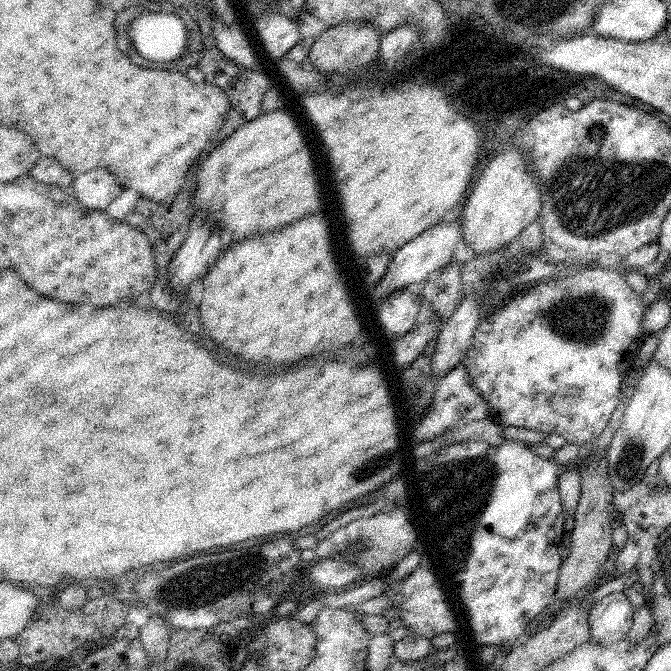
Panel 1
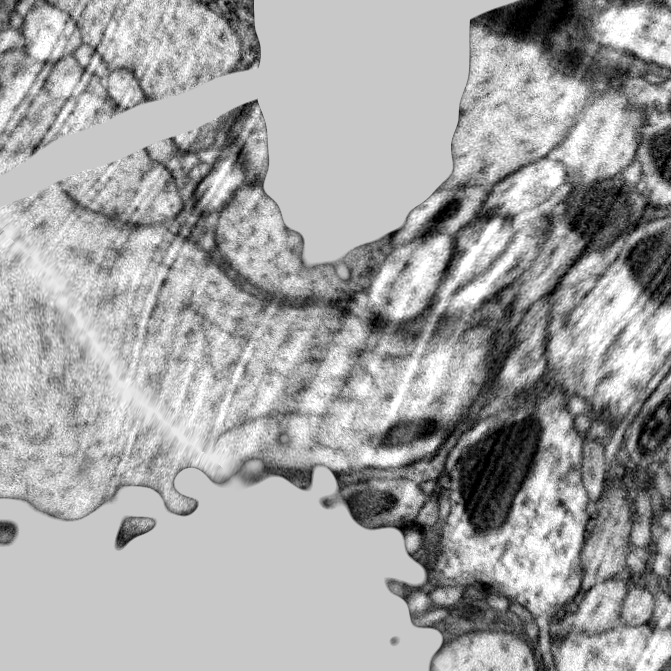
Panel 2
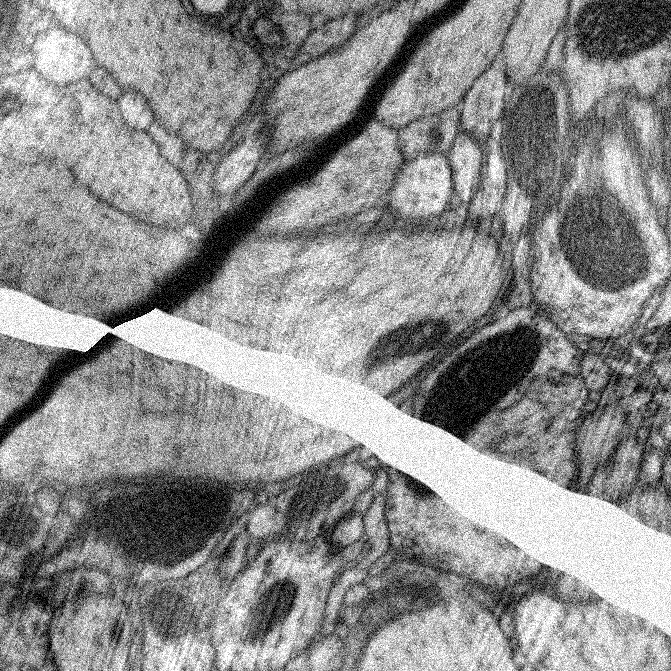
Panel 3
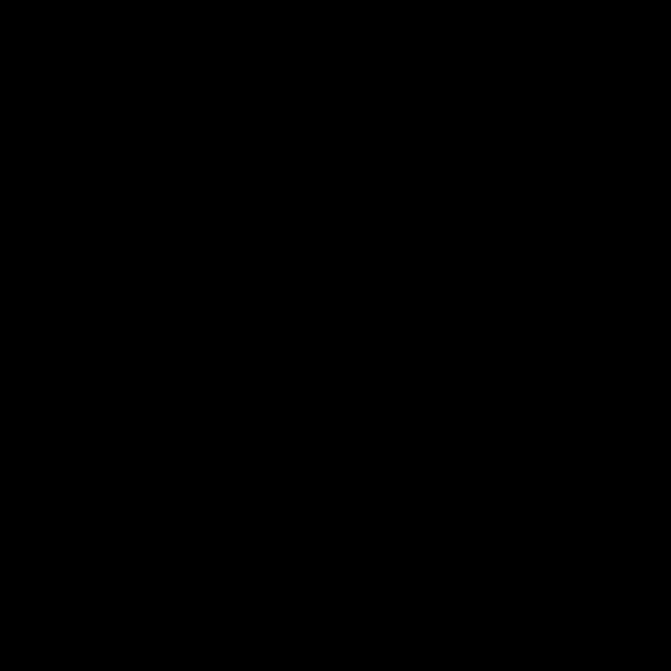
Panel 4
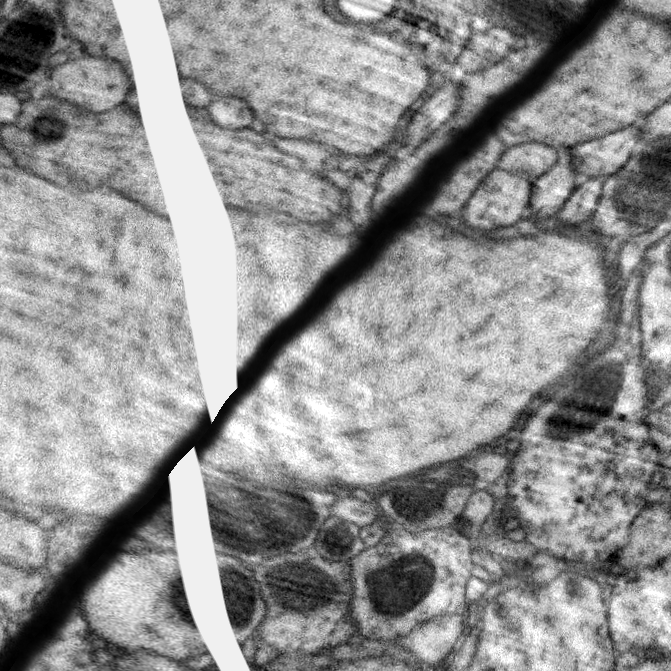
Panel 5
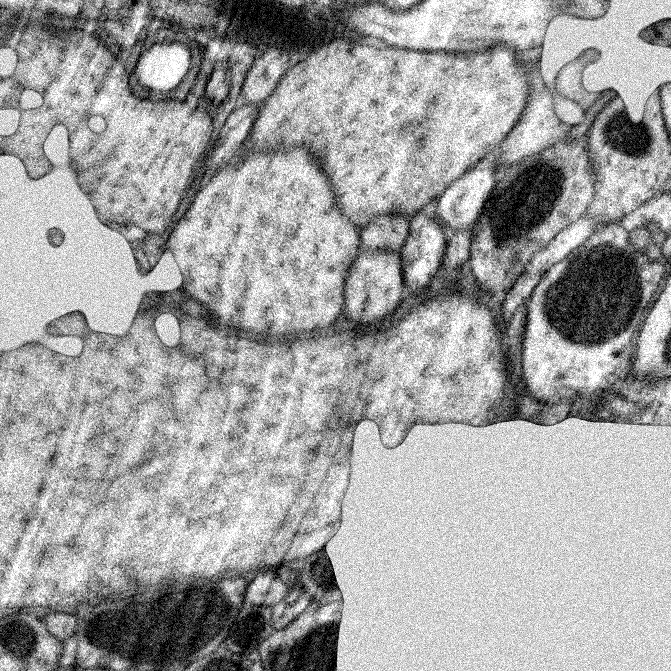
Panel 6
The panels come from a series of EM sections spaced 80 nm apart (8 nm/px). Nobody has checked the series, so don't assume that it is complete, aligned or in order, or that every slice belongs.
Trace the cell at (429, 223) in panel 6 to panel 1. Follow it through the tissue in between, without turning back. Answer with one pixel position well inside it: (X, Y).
(395, 318)

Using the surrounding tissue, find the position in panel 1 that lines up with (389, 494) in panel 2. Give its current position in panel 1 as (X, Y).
(377, 530)

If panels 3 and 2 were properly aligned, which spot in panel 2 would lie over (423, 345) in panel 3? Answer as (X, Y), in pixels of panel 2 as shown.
(439, 433)

